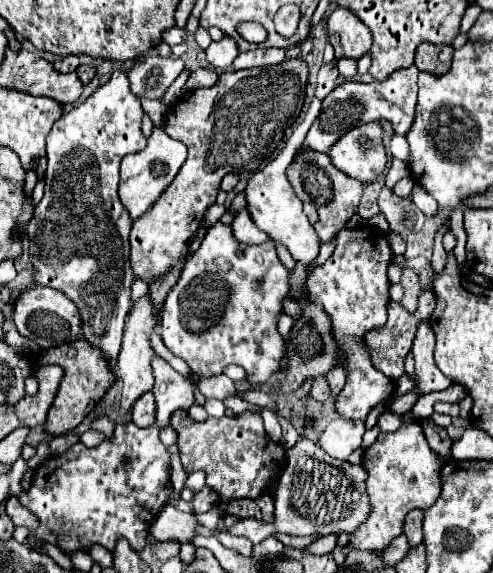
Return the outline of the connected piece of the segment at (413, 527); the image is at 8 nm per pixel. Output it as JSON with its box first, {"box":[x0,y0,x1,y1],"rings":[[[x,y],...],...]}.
{"box":[404,509,424,549],"rings":[[[414,509],[406,515],[404,535],[410,541],[410,549],[414,549],[422,543],[422,517],[424,517],[424,511],[420,511],[420,509]]]}

